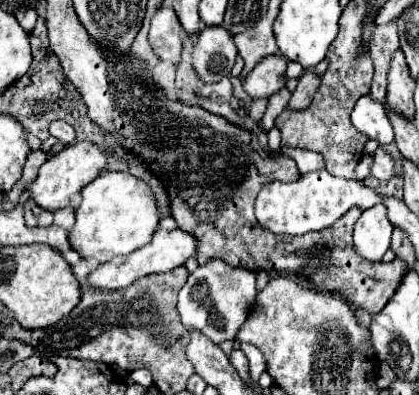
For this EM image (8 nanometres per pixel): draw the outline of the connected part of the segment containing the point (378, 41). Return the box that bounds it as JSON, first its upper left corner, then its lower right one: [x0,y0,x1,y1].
[369,21,399,101]

